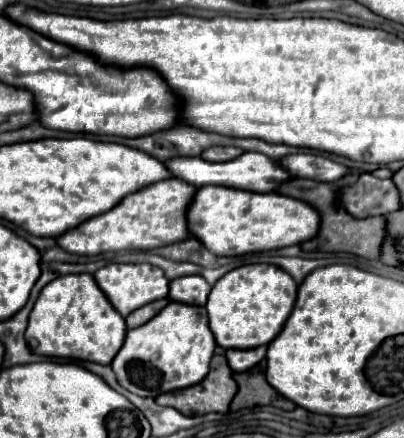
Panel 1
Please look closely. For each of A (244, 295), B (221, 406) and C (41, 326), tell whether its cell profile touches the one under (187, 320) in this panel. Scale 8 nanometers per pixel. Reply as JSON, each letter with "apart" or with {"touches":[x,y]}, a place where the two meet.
{"A":{"touches":[209,325]},"B":{"touches":[192,384]},"C":{"touches":[120,348]}}

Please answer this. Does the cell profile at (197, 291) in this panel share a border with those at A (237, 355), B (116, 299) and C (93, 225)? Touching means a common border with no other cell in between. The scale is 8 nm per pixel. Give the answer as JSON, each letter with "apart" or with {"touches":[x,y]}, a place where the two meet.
{"A":"apart","B":{"touches":[168,288]},"C":"apart"}

